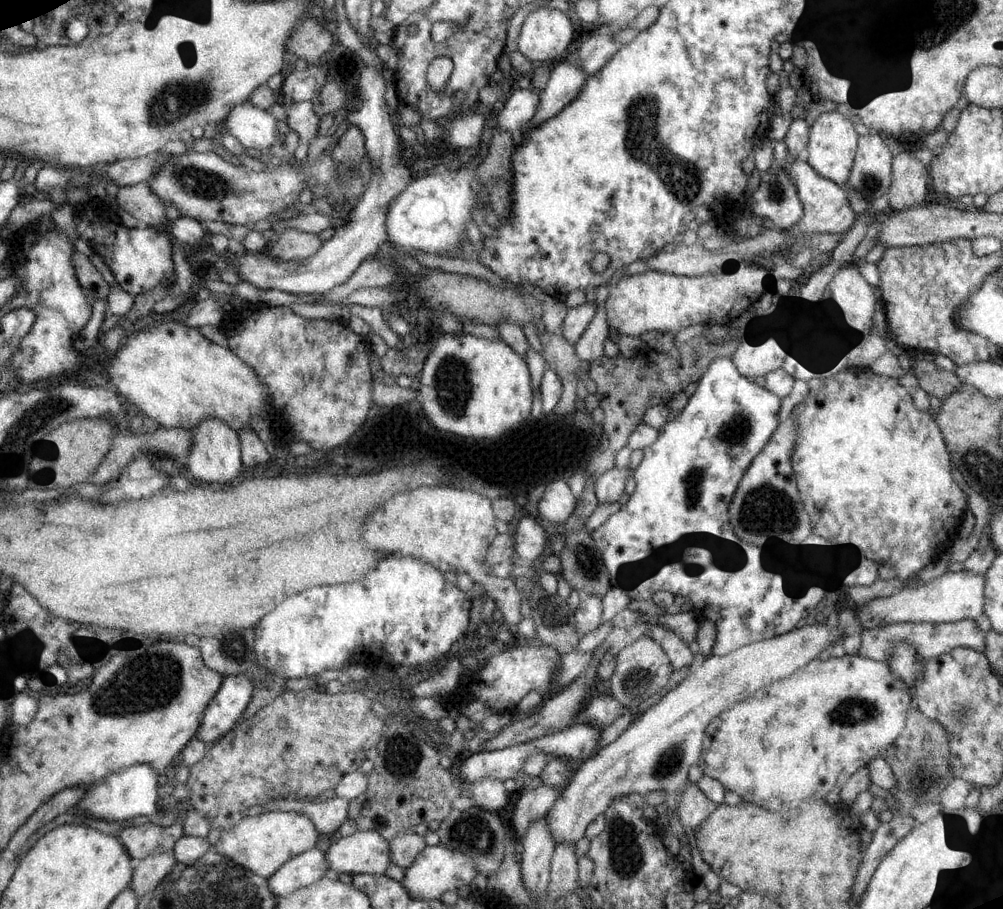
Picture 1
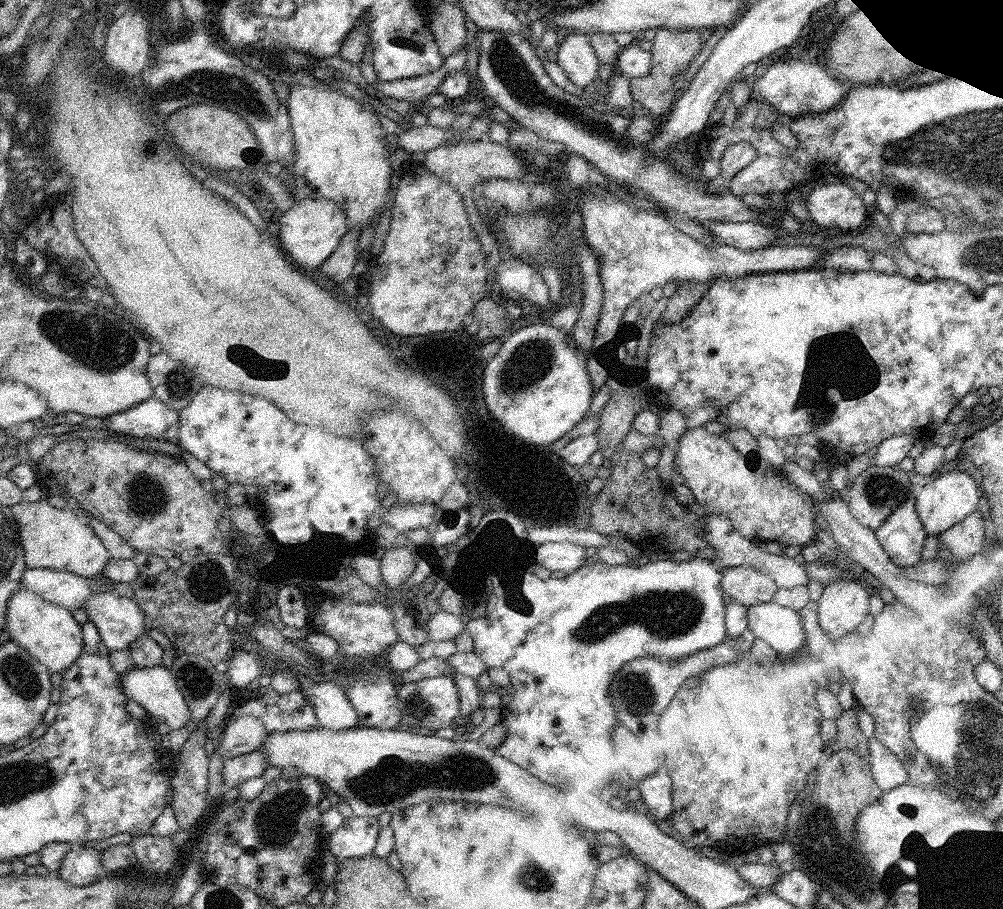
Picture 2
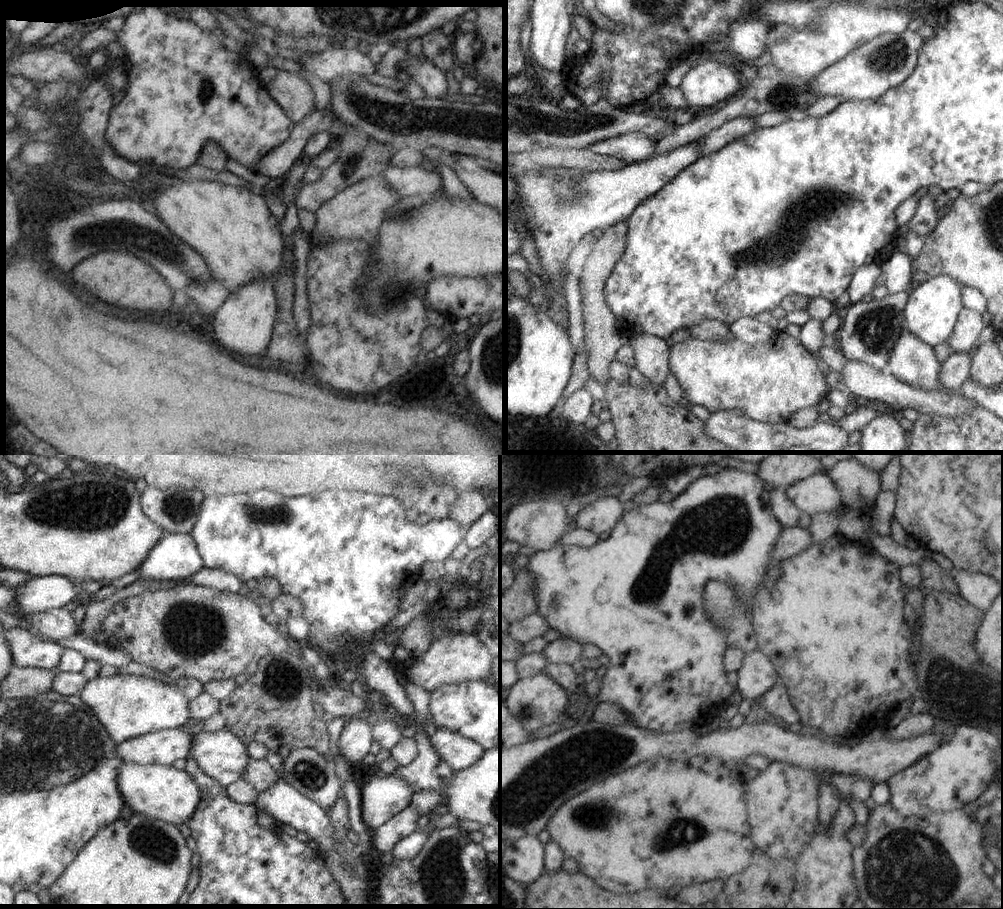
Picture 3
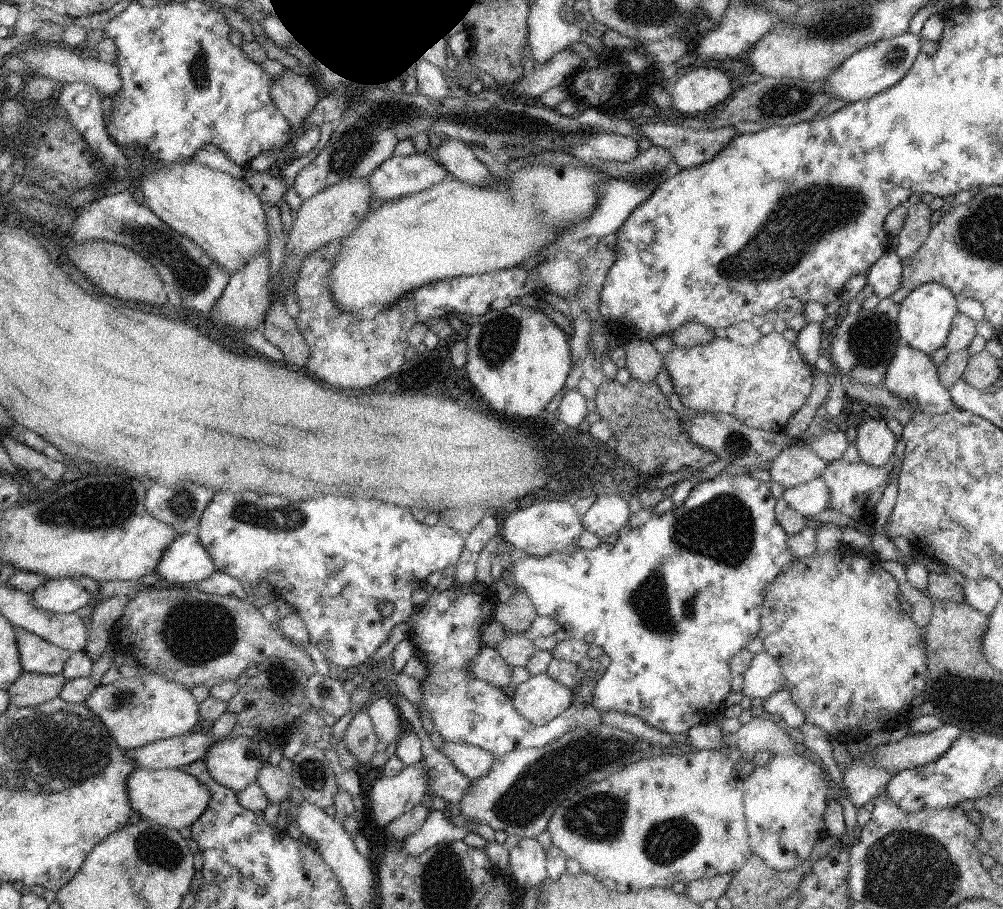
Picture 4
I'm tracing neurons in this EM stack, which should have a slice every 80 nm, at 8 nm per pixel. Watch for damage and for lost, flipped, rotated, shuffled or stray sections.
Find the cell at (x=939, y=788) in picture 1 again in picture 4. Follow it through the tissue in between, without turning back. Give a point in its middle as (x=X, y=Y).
(x=757, y=891)

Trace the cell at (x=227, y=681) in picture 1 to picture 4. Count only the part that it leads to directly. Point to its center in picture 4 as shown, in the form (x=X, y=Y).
(x=188, y=561)

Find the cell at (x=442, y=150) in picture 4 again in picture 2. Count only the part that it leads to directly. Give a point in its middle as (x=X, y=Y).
(x=637, y=250)

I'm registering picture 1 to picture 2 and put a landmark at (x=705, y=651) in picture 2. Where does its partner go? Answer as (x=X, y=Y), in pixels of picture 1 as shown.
(x=784, y=429)

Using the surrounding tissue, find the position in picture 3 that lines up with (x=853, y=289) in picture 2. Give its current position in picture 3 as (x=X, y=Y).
(x=763, y=151)

